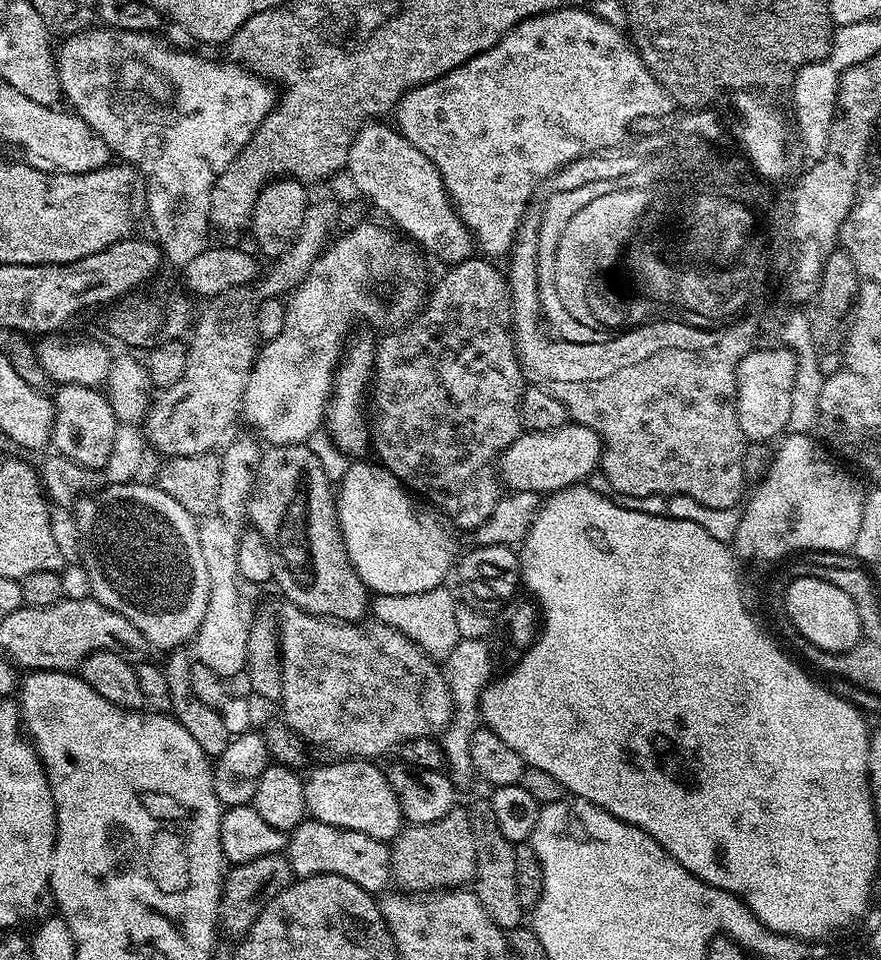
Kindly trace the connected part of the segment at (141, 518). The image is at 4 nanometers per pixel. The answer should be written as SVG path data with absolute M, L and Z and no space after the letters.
M155 483L110 484L85 495L74 504L74 519L80 535L79 563L84 563L91 595L118 614L130 618L153 649L176 650L191 641L206 615L210 581L199 541L197 517L186 506L174 502Z

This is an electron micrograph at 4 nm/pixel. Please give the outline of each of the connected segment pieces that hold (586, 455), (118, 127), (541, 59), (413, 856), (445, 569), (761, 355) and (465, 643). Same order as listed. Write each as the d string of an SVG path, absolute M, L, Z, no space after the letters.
M569 422L558 430L546 430L545 432L525 431L514 441L498 461L498 476L505 489L513 492L534 492L537 494L551 494L569 488L571 484L587 481L588 475L594 473L600 466L600 435L586 426Z
M93 26L83 32L75 32L73 36L65 36L59 41L55 49L56 69L58 70L58 82L60 91L65 101L69 100L71 111L82 117L104 139L109 153L119 158L123 163L135 166L140 175L146 178L148 186L147 219L152 219L152 228L156 231L155 239L160 245L163 259L177 266L189 264L202 250L210 246L208 232L210 233L210 221L212 219L212 187L218 182L218 178L238 158L238 154L252 141L252 136L258 130L260 123L272 113L276 107L278 92L269 81L255 76L254 73L242 64L228 62L223 64L220 60L207 60L204 56L195 56L192 52L183 52L180 48L171 48L160 34L151 32L121 32L118 28L107 26Z
M587 7L559 8L546 14L531 16L516 24L502 37L490 50L470 58L462 66L450 70L442 78L432 80L428 84L419 84L417 88L410 89L401 98L394 109L395 127L414 146L418 148L441 172L444 188L448 197L460 216L461 222L472 234L475 247L480 248L485 257L497 258L503 254L511 253L516 234L520 230L520 222L524 219L528 205L533 203L538 189L544 181L555 176L561 168L573 164L575 160L583 160L602 151L604 147L614 147L618 144L620 135L631 124L639 120L652 120L655 116L664 116L674 108L672 96L656 80L656 75L648 69L644 59L636 51L631 39L617 25L606 22L600 16L594 15Z
M463 807L453 808L446 818L429 824L408 824L395 840L391 841L392 880L397 889L409 894L423 894L437 890L460 890L471 885L476 878L476 851L474 830L470 830L470 818Z
M360 458L352 464L344 472L344 477L341 478L340 484L338 480L338 495L336 496L336 510L340 518L340 533L344 539L344 545L348 551L348 557L353 566L356 567L358 578L362 578L362 582L368 587L369 593L385 596L386 594L422 594L426 590L434 590L441 587L445 583L444 580L449 579L450 573L453 571L454 565L458 560L458 551L456 552L456 542L452 538L454 528L451 523L437 509L431 506L424 506L420 512L421 501L409 489L405 488L399 480L390 478L390 473L383 464L379 462L371 462L367 464L367 459Z
M760 348L748 352L736 371L736 409L738 410L738 426L742 426L745 441L763 440L775 441L785 435L790 422L790 394L794 391L794 372L796 370L796 355L789 348Z
M461 640L454 650L442 661L442 671L446 678L446 686L450 686L452 695L452 720L439 737L440 748L444 752L444 763L447 768L446 775L452 779L452 785L457 790L464 790L472 783L477 783L478 777L472 767L470 758L470 742L472 735L477 732L480 718L480 696L493 679L494 652L488 649L484 640Z

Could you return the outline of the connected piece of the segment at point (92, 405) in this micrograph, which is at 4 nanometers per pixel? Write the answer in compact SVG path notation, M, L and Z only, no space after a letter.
M66 384L55 389L54 422L52 423L51 447L57 453L72 459L74 463L91 469L102 469L114 451L118 421L111 402L100 388L87 388L77 384Z

